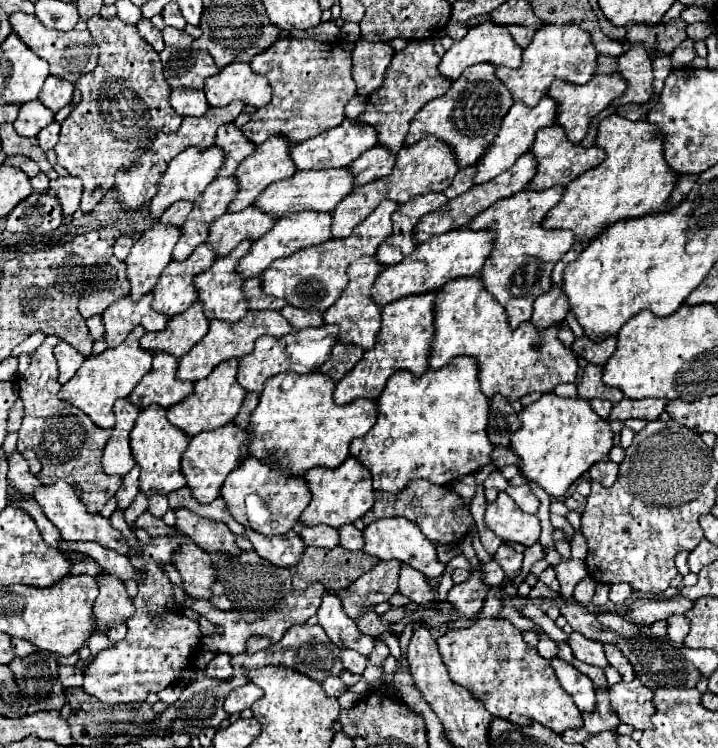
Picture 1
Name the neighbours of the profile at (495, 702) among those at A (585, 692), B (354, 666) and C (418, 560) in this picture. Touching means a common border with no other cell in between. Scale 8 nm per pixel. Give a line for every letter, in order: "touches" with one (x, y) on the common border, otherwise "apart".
A: touches (563, 688)
B: apart
C: apart

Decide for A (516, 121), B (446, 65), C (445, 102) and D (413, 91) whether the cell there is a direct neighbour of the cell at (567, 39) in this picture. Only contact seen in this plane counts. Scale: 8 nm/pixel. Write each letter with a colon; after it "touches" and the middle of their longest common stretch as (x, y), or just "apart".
A: touches (529, 106)
B: touches (512, 68)
C: touches (504, 85)
D: apart

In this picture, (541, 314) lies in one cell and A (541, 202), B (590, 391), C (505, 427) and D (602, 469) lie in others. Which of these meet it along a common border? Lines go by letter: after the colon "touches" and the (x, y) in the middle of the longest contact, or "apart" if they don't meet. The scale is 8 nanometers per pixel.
A: touches (535, 301)
B: apart
C: apart
D: apart

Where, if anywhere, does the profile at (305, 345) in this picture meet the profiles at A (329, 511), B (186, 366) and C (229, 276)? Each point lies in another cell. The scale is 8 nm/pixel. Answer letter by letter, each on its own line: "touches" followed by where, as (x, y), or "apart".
A: apart
B: touches (262, 336)
C: apart

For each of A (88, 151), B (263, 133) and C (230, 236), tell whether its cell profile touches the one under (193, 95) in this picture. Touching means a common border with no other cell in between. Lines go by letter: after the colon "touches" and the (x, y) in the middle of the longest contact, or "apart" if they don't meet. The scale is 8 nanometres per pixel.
A: touches (172, 106)
B: apart
C: apart

